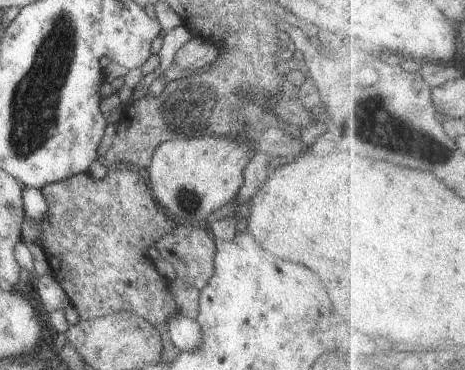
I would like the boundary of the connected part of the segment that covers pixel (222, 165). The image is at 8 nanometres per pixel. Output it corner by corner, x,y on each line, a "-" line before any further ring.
203,135
198,138
176,138
159,144
151,158
151,165
144,169
148,185
155,201
167,211
176,222
191,225
201,224
213,211
231,203
243,185
243,169
256,150
241,139

